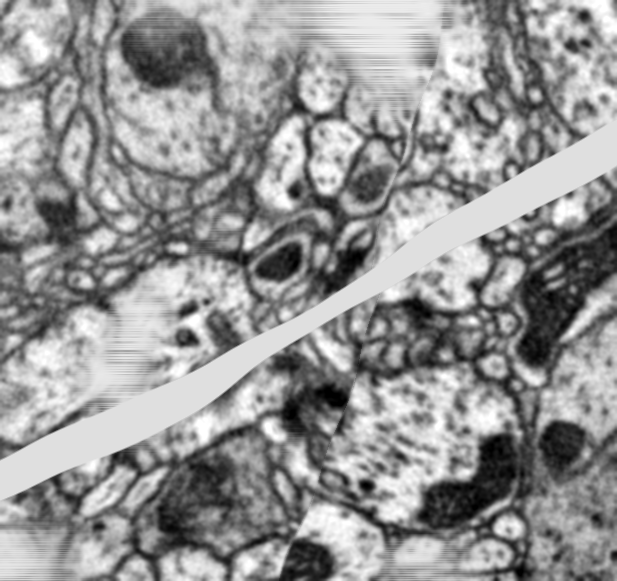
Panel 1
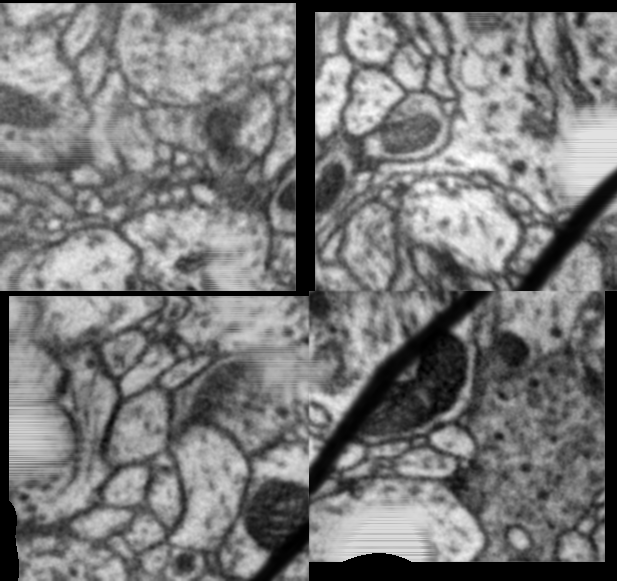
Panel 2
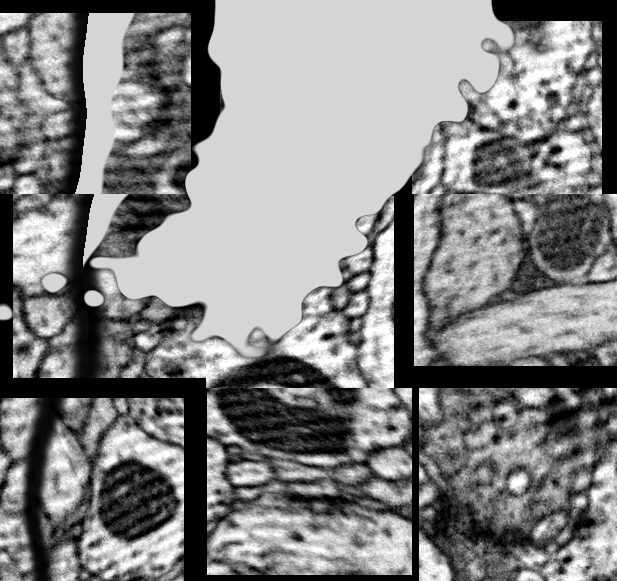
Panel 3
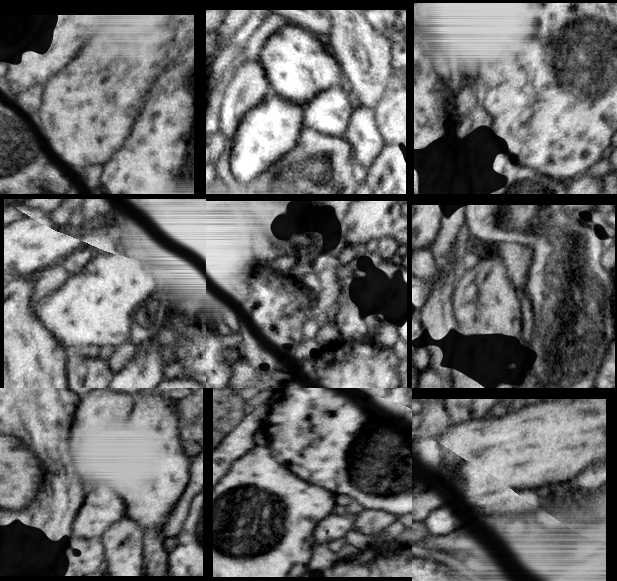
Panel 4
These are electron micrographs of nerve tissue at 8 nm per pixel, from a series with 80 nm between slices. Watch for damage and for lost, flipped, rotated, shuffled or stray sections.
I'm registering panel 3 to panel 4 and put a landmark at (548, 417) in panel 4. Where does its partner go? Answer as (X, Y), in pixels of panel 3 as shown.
(556, 298)

